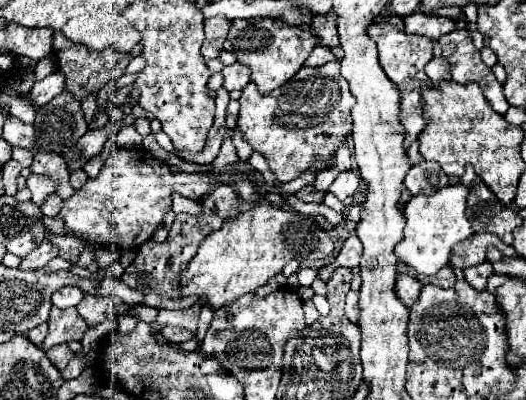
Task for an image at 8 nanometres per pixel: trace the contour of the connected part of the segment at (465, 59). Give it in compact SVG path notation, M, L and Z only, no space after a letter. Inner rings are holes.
M461 29L461 31L451 31L449 35L443 35L439 39L439 45L443 50L443 57L449 61L451 67L451 77L457 83L479 83L489 105L505 115L505 111L509 109L509 101L503 95L503 85L495 79L493 71L489 67L485 67L485 63L481 61L479 49L471 43L469 31Z

